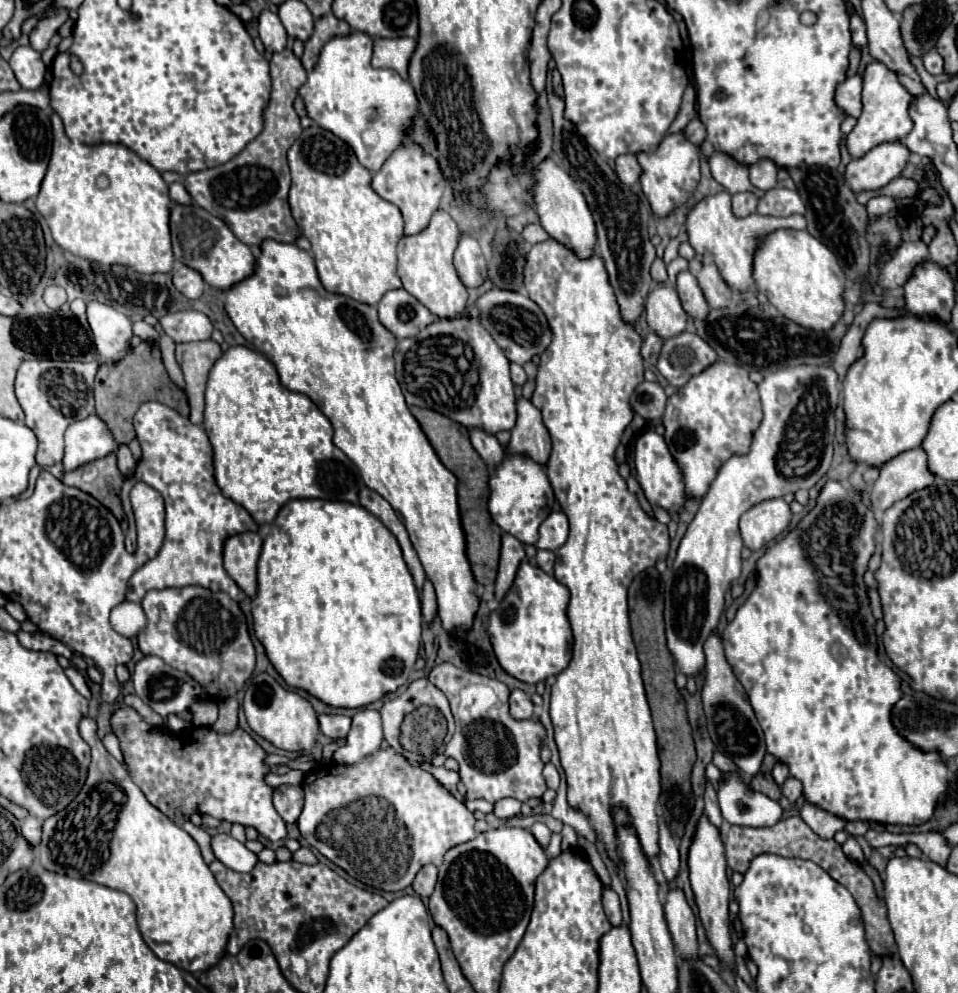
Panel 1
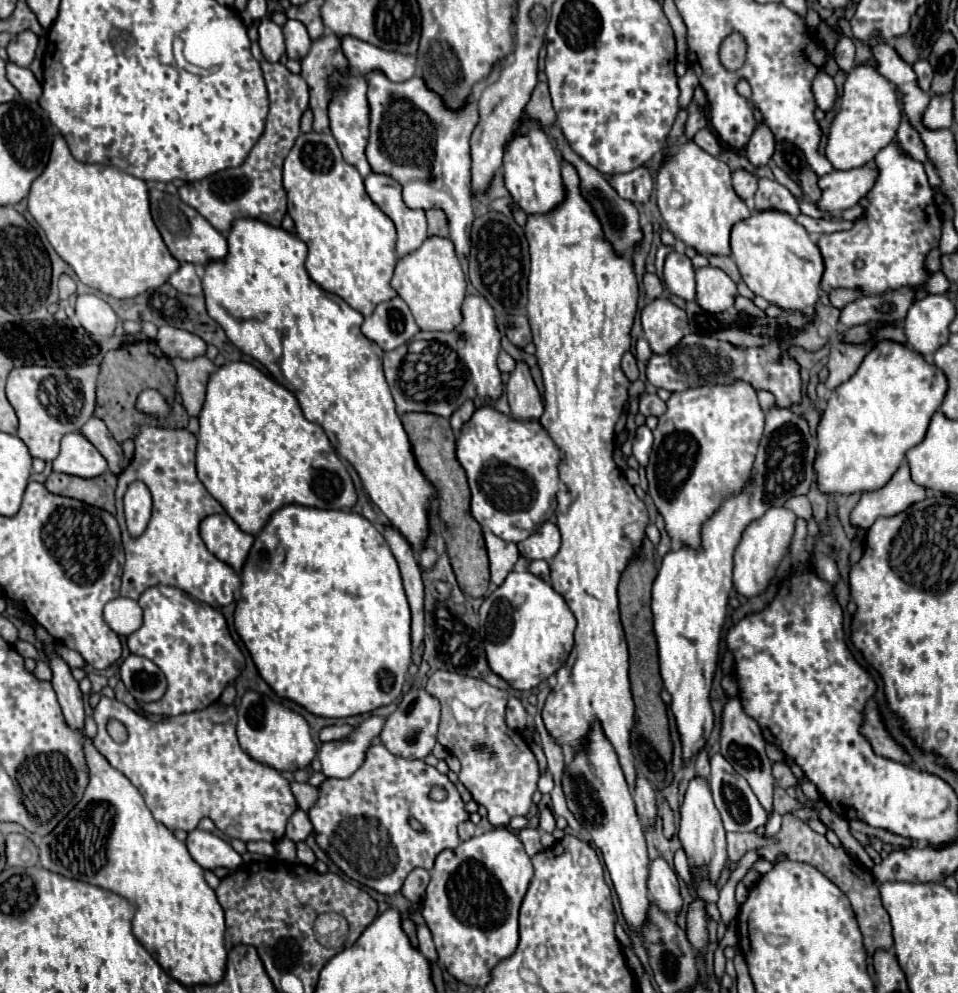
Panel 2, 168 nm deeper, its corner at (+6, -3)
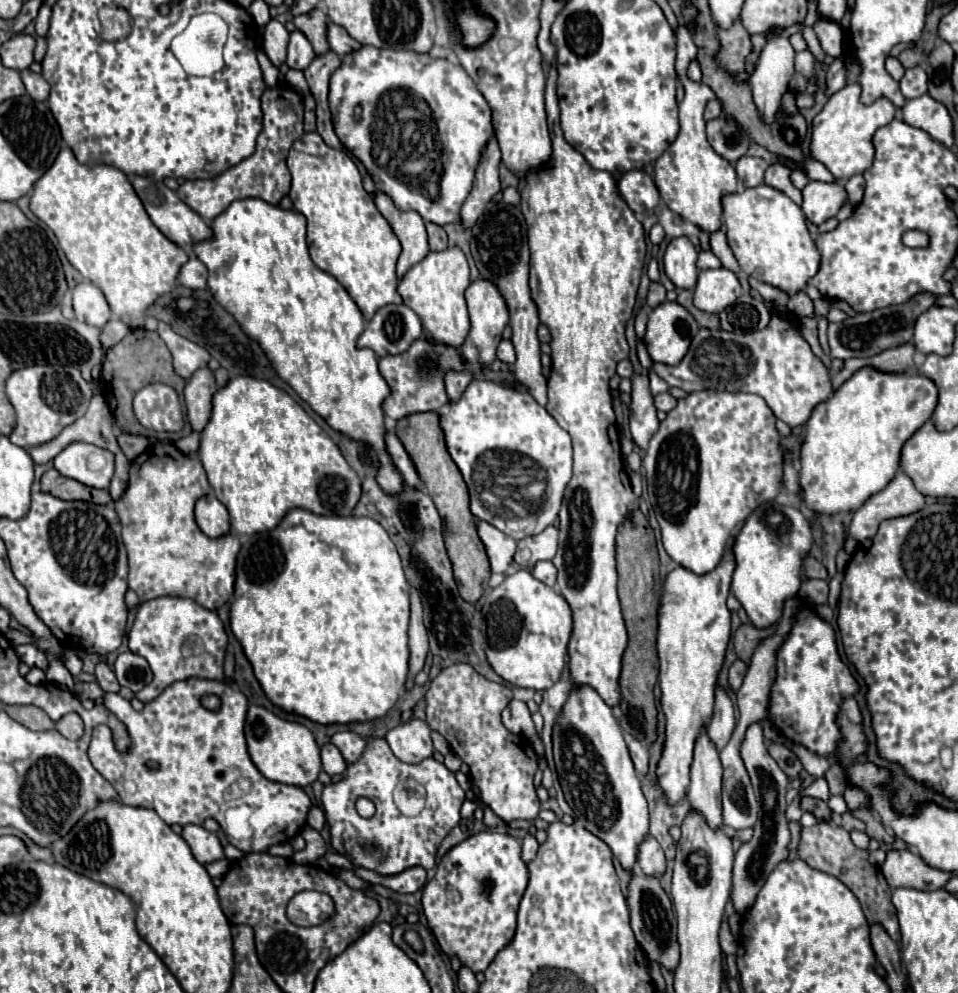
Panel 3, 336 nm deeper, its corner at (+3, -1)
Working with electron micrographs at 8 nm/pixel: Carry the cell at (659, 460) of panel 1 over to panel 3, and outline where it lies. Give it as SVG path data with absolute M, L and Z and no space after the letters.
M632 374L632 402L630 402L630 430L634 442L646 450L650 438L658 430L658 416L654 406L654 396L650 392L648 376L644 374Z

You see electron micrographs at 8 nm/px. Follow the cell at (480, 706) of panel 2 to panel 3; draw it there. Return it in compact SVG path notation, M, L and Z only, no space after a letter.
M454 664L450 668L444 668L432 680L432 684L426 692L426 704L428 704L426 722L432 730L440 732L448 740L450 750L454 750L462 758L462 762L466 762L470 766L470 778L472 778L474 786L478 786L482 802L486 806L490 806L496 812L496 816L500 816L506 822L534 820L534 818L538 818L540 812L540 802L534 786L534 774L538 770L538 756L528 740L524 740L522 736L516 736L504 728L504 724L500 720L500 712L506 708L506 704L510 700L512 700L510 686L496 684L496 682L484 678L472 666Z

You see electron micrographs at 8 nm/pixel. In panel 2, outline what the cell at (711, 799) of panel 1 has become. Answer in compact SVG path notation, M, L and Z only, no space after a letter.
M703 748L697 756L697 762L695 762L695 774L697 776L703 776L707 778L709 776L709 756L707 756L707 750Z

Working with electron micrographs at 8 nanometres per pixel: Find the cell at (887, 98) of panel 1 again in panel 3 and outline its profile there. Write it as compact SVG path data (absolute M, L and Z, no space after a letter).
M848 84L822 108L820 114L812 120L812 138L810 138L810 158L824 164L836 180L848 180L854 174L862 174L870 168L870 162L874 160L874 146L872 136L880 126L886 126L894 120L896 108L890 100L880 98L870 106L864 106L860 102L860 86Z

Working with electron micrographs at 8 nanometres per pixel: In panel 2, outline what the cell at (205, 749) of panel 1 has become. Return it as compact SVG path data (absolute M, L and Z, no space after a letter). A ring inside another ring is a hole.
M101 698L101 702L95 708L95 724L97 724L97 736L93 738L95 748L109 760L113 768L123 772L131 784L141 792L145 798L147 808L151 810L153 818L167 826L171 832L185 830L191 832L197 828L201 818L211 818L215 826L225 832L231 838L239 838L243 842L249 840L265 840L265 842L279 842L285 836L285 826L289 816L293 814L297 802L291 794L289 780L283 778L275 768L265 766L261 762L253 762L253 758L241 748L237 740L237 712L233 706L219 706L211 704L209 708L179 714L169 718L167 722L151 722L131 708L127 708L119 700ZM109 718L117 718L127 726L129 738L123 744L117 744L111 740L111 736L105 730L105 724ZM241 820L241 830L237 830L231 822Z

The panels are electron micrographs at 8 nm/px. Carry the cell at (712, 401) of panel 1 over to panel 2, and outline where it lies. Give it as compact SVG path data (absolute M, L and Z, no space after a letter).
M745 382L699 386L673 392L667 400L667 412L659 416L653 432L653 452L647 466L649 494L665 518L673 542L697 546L701 524L719 508L721 500L741 490L755 460L763 434L763 410L757 402L757 390Z

